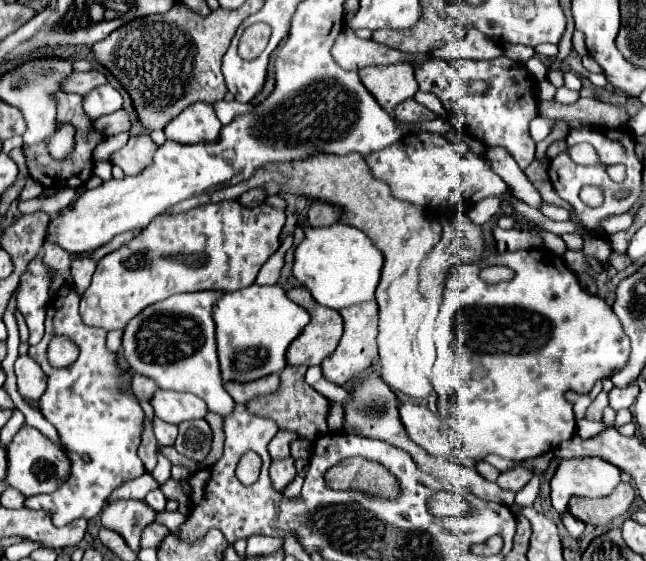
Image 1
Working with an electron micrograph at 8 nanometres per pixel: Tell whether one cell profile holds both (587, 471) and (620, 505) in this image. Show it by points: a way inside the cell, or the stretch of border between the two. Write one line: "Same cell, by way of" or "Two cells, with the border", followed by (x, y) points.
Two cells, with the border (567, 510), (569, 499), (573, 495), (585, 496), (590, 498), (609, 496), (617, 488), (617, 485), (621, 481)

